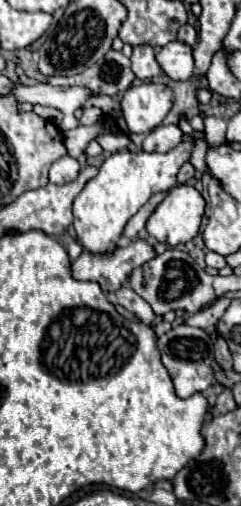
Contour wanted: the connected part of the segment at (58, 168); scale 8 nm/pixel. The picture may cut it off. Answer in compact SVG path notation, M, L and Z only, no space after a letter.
M65 155L65 157L57 159L57 161L51 165L51 169L49 169L49 181L51 181L51 183L59 183L59 185L71 183L71 181L77 179L79 171L81 171L79 163L77 163L73 157Z

